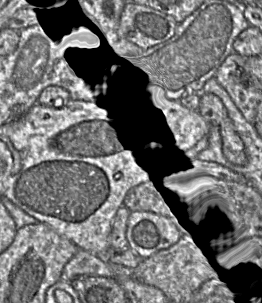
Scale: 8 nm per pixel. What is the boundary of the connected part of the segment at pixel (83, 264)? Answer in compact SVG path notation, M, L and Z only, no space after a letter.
M78 250L76 254L65 265L61 279L70 283L79 276L101 276L114 278L112 265L116 263L106 263L98 256L85 250Z

